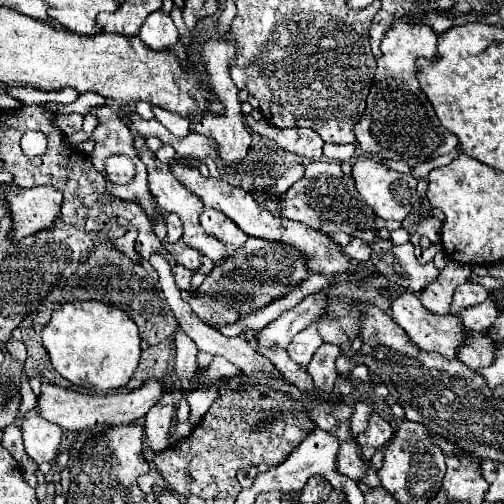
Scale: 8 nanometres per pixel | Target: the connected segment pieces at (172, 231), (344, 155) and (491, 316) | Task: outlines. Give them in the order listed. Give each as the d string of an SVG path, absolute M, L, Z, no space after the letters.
M175 213L167 215L167 241L175 243L179 241L183 235L183 227L181 227L181 219Z
M325 143L323 153L327 159L331 161L349 161L355 153L355 143L347 143L347 145L335 145L335 143Z
M483 301L481 305L473 305L473 309L465 309L465 313L461 313L461 321L465 321L467 329L487 333L497 315L499 311L495 309L495 305L491 301Z

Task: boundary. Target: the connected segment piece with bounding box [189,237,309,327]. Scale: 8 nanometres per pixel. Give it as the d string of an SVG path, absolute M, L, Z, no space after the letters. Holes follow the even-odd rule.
M249 237L241 249L237 249L233 255L225 259L245 259L247 267L243 273L239 269L235 269L233 273L221 273L221 265L215 265L205 275L199 293L193 295L193 299L189 299L191 309L209 327L233 325L237 323L237 319L267 307L275 299L285 297L295 285L299 285L303 279L309 277L309 269L305 269L305 257L301 257L297 249L289 245L281 245L277 241L261 241L257 237L255 239ZM255 275L263 275L263 277L255 277ZM291 275L297 275L297 279L291 279Z

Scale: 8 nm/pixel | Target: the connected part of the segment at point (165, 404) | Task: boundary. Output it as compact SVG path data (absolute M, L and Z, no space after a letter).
M165 389L161 401L145 415L145 435L153 451L163 451L169 445L171 423L177 411L175 389Z

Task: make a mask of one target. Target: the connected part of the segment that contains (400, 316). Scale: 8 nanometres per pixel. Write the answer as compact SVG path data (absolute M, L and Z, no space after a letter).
M403 289L397 291L395 301L391 303L391 317L409 335L409 339L417 343L417 347L421 347L425 351L437 351L449 359L455 359L455 349L461 345L461 337L463 337L459 317L453 317L453 315L437 317L437 313L429 313L421 305L421 301L415 293L405 293Z

